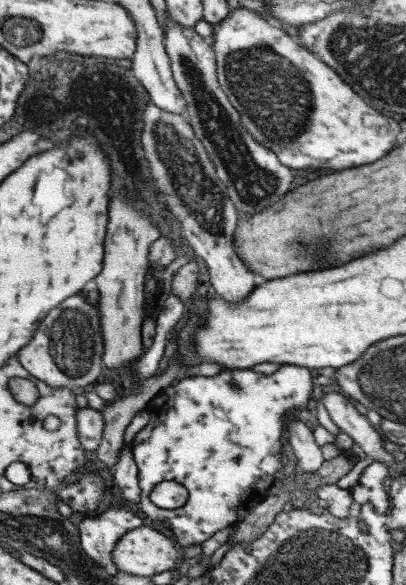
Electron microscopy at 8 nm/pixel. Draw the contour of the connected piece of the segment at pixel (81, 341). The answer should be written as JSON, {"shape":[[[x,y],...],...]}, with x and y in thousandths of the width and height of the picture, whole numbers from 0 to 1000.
{"shape":[[[202,501],[172,506],[163,516],[126,530],[103,557],[94,559],[74,585],[39,610],[81,646],[113,653],[128,663],[207,663],[236,653],[256,629],[246,554],[244,525],[217,518]]]}

